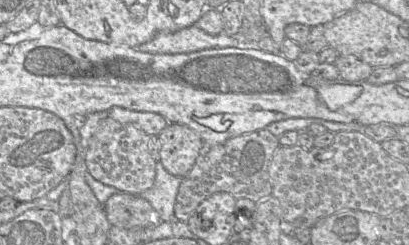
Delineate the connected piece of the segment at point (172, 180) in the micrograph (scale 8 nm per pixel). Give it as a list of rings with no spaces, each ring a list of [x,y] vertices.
[[[156,162],[156,177],[153,186],[139,196],[146,199],[159,214],[161,221],[175,221],[174,207],[182,178],[168,173]]]

